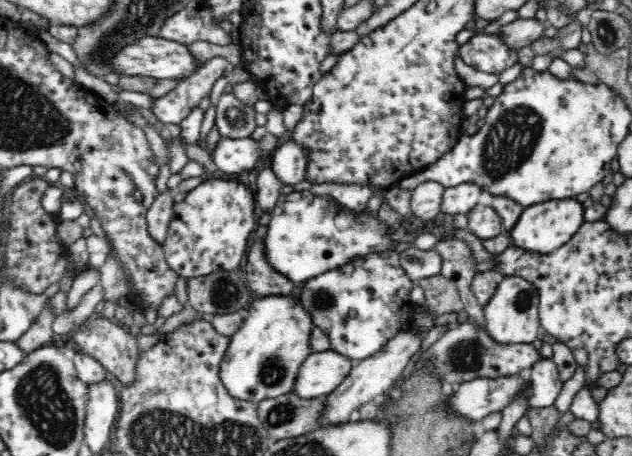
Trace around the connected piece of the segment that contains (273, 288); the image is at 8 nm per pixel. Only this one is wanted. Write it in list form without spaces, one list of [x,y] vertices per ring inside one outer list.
[[[263,242],[255,243],[243,262],[243,272],[258,297],[288,296],[295,292],[297,284],[270,268],[264,256]]]

